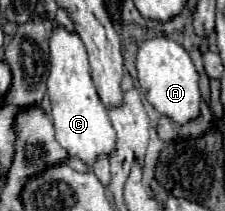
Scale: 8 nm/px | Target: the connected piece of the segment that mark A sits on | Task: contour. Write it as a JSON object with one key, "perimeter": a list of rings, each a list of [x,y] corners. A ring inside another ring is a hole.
{"perimeter":[[[161,36],[143,42],[137,54],[137,76],[147,102],[159,114],[173,118],[173,122],[177,124],[185,124],[197,118],[197,110],[201,106],[199,74],[189,58],[189,52],[183,46],[179,46],[175,40]]]}

